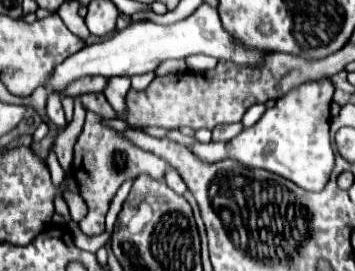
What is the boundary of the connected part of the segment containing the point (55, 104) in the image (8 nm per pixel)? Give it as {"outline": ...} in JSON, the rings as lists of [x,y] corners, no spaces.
{"outline":[[[50,95],[50,97],[48,97],[48,103],[46,103],[46,109],[48,109],[48,117],[52,119],[52,123],[62,131],[68,123],[66,123],[66,119],[64,119],[64,111],[62,111],[60,97]]]}

